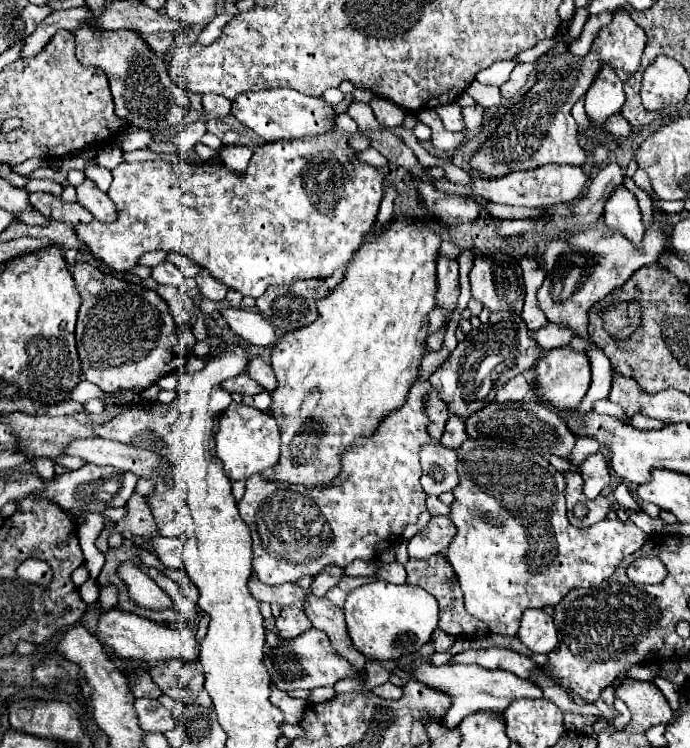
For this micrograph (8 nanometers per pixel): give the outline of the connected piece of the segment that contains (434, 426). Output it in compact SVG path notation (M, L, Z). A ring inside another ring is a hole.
M436 392L428 394L424 398L424 414L428 416L430 424L428 424L428 434L438 440L444 432L444 426L446 426L446 420L448 420L448 408L446 404L436 396Z

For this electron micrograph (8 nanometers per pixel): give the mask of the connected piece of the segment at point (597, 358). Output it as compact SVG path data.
M588 344L586 354L588 354L588 360L590 360L590 368L592 368L592 384L590 384L586 396L582 398L580 406L576 408L578 416L588 414L592 410L594 402L608 398L610 388L612 388L612 372L614 372L614 368L612 368L608 356L604 354L604 350L598 348L596 344Z

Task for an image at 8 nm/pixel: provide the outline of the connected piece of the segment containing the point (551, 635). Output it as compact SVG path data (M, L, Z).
M524 610L518 638L534 654L550 654L558 644L558 632L552 616L544 610Z

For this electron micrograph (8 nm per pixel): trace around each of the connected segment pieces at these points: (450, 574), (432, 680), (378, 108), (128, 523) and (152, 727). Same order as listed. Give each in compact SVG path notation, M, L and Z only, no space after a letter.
M436 554L432 558L426 560L408 560L406 562L406 572L408 572L408 584L416 584L422 586L424 590L428 590L430 594L434 594L440 602L440 630L444 630L450 636L476 636L480 638L480 634L488 634L486 626L478 620L472 618L472 614L468 614L464 610L464 602L462 602L462 594L460 594L460 584L456 578L456 572L452 570L448 558L444 558L442 554Z
M422 664L412 676L416 680L420 680L422 684L436 688L436 690L444 690L446 694L452 696L452 706L448 710L448 716L442 722L446 730L456 728L468 714L474 714L478 710L502 712L508 708L510 702L514 702L518 698L542 698L542 690L534 682L516 678L516 674L508 674L506 670L486 670L476 664L472 664L472 666L464 666L464 664L428 666L428 664Z
M374 95L370 105L377 121L385 128L400 126L406 117L402 108L386 98Z
M134 494L128 500L128 514L114 524L114 532L120 532L120 534L130 532L134 536L146 536L146 538L158 536L158 526L154 522L146 496Z
M136 698L134 708L140 720L140 728L146 732L168 732L176 726L176 718L172 710L164 708L158 700Z

